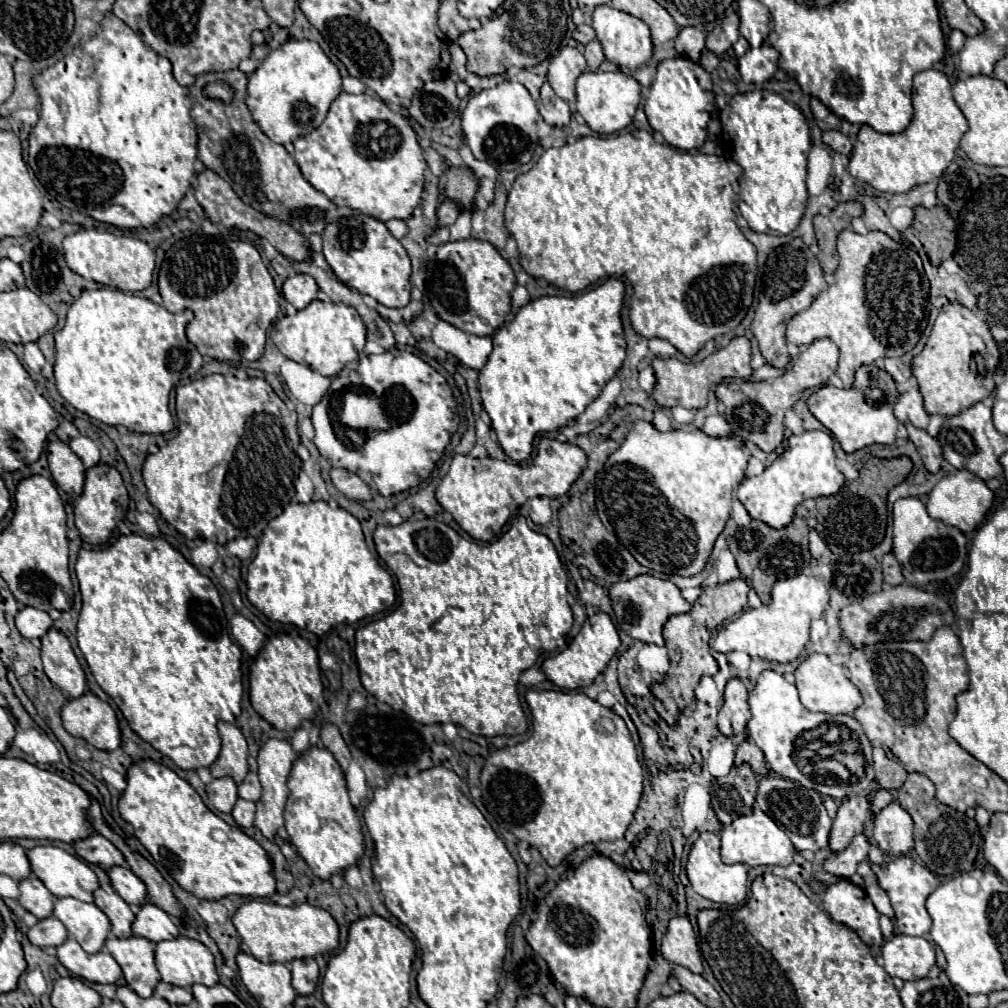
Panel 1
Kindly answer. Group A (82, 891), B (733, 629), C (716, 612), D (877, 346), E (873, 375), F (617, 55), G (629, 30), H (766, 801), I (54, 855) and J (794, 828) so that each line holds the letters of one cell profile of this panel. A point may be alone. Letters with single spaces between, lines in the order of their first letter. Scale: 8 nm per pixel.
A I
B
C
D
E
F G
H J

